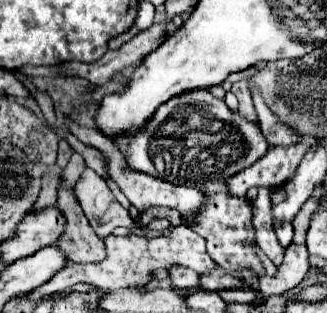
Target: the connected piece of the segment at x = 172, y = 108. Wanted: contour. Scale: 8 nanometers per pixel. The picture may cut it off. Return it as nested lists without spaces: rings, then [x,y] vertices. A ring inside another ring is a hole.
[[[192,91],[158,107],[148,127],[138,131],[128,145],[130,169],[156,175],[176,185],[200,185],[202,181],[228,181],[240,169],[256,163],[270,149],[258,125],[232,113],[210,91]]]

